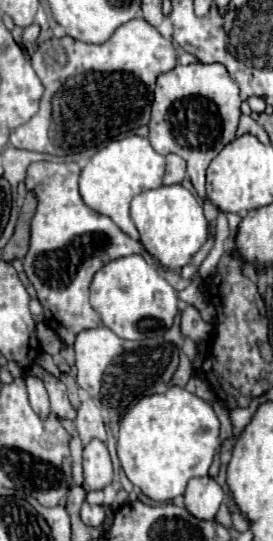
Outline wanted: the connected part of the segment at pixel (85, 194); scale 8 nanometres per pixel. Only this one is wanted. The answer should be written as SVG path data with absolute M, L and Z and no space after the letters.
M130 133L105 146L81 151L80 196L92 210L108 216L122 232L138 240L138 230L130 218L130 200L144 192L162 186L164 156L152 148L148 138Z

